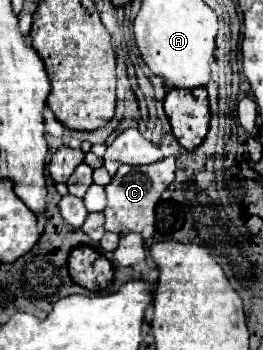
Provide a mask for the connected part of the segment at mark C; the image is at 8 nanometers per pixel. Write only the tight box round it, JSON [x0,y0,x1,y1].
[105,158,175,234]

